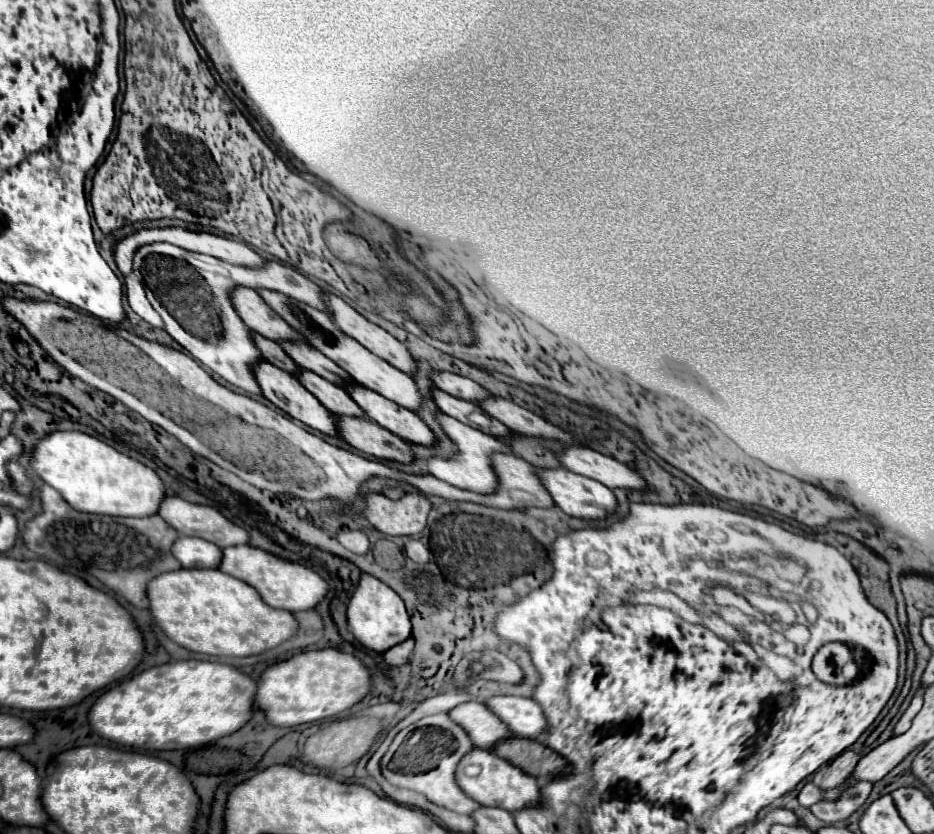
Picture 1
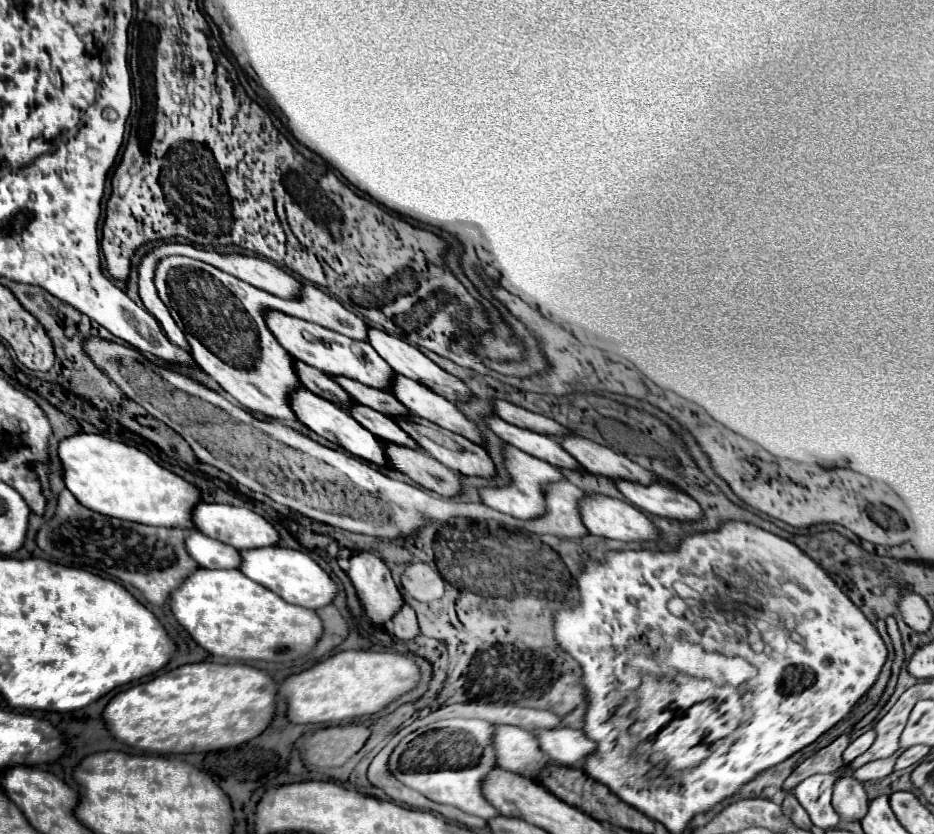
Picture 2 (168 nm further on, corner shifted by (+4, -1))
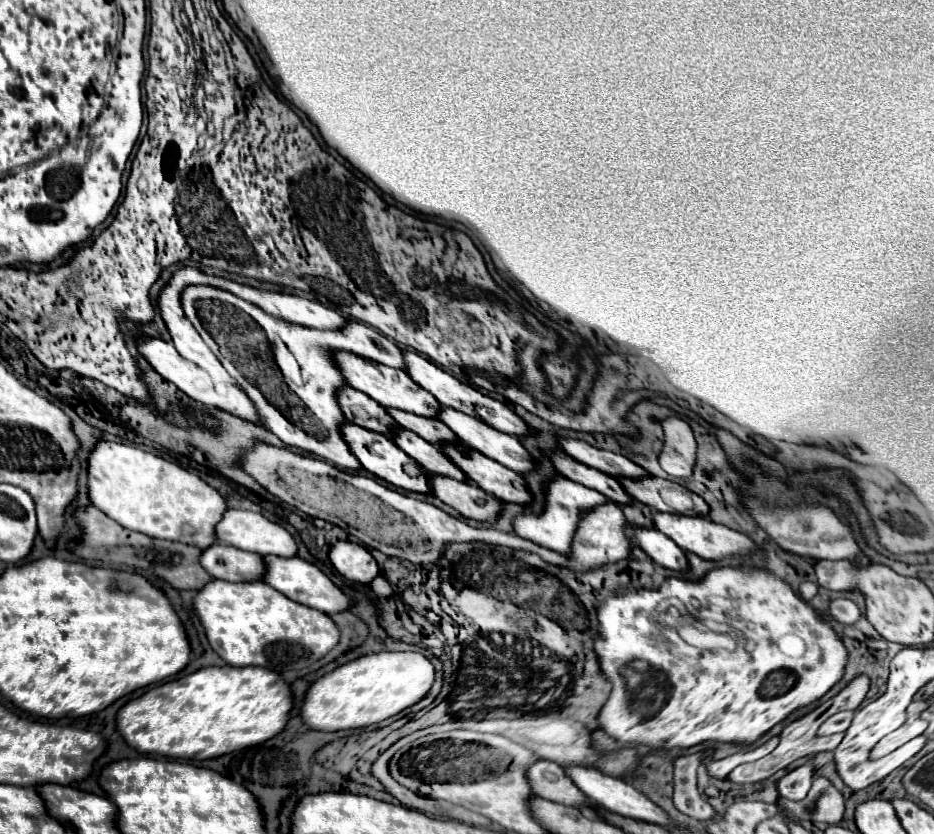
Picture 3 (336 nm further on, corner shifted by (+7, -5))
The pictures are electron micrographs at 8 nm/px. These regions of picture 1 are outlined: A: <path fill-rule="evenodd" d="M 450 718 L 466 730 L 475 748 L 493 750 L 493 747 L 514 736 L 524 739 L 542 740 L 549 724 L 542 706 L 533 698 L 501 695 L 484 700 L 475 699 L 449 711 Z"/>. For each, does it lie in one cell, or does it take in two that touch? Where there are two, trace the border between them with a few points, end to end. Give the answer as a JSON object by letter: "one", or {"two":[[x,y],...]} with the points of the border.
{"A":{"two":[[484,700],[500,718],[514,735]]}}

